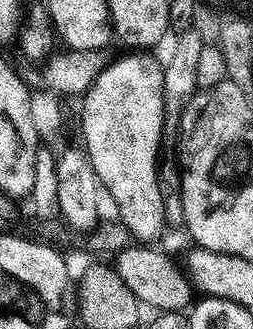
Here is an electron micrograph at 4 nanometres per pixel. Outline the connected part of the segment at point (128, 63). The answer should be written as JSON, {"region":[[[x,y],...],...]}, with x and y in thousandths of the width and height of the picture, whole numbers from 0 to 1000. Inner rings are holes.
{"region":[[[502,161],[490,179],[427,188],[383,246],[324,292],[328,422],[336,456],[383,526],[403,578],[439,590],[470,626],[466,675],[502,693],[506,717],[549,733],[613,733],[640,717],[652,684],[652,623],[625,571],[628,456],[640,429],[644,313],[632,182],[597,161]]]}

